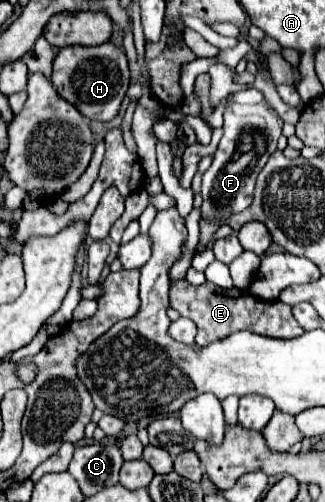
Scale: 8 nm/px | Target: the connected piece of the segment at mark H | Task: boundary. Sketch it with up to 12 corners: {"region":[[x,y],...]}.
{"region":[[112,42],[66,46],[52,84],[82,116],[108,122],[130,84]]}

